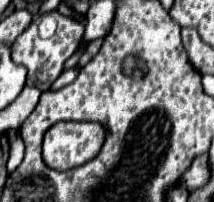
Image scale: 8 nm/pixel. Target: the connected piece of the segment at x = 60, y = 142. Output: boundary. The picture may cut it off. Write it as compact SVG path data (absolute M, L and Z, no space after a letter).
M62 121L48 129L42 143L42 157L48 167L68 171L84 165L98 155L104 141L100 123Z

